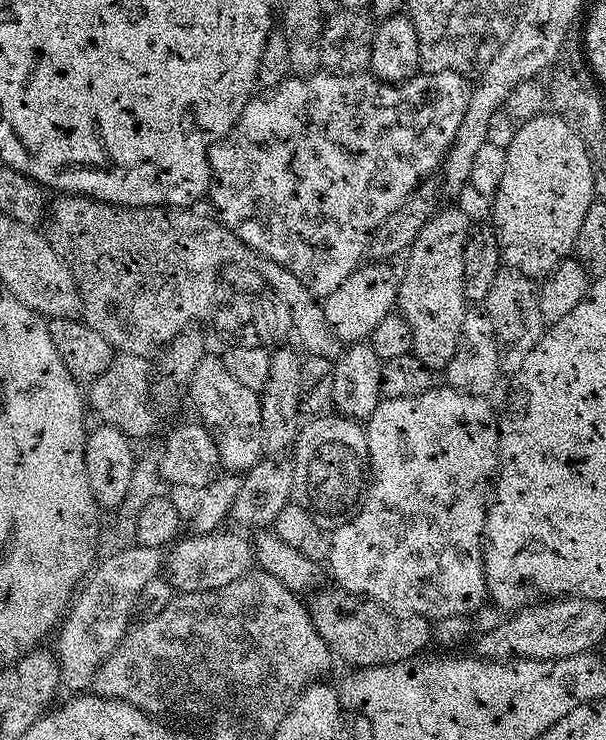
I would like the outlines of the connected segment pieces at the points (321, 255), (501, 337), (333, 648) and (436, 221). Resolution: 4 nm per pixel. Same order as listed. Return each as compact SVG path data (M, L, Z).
M319 71L315 76L298 76L293 75L291 78L283 80L277 88L265 91L264 96L259 94L253 95L248 103L244 105L242 114L232 125L230 131L218 141L217 144L211 144L208 148L208 171L210 173L210 200L212 196L212 204L215 215L218 217L224 227L229 228L239 240L244 242L246 246L250 246L258 254L262 254L266 258L270 258L274 262L278 262L278 266L286 266L286 270L290 270L290 274L294 274L294 278L298 278L298 282L302 282L302 286L310 289L315 296L323 298L334 294L334 290L338 290L338 286L342 286L342 282L346 282L346 278L350 278L350 274L361 267L362 261L365 259L368 251L368 242L370 237L375 233L376 227L382 222L386 222L386 218L390 218L390 214L394 214L394 210L398 210L398 206L402 206L402 202L407 196L418 187L421 182L429 179L439 169L444 162L444 155L448 153L454 142L454 134L458 134L458 126L462 123L462 114L466 114L466 102L468 101L468 93L470 84L465 77L458 72L430 72L427 74L417 74L411 80L405 80L403 84L386 84L383 80L376 79L371 74L361 74L358 76L336 76L332 72Z
M507 266L501 267L494 282L490 282L490 290L482 301L482 308L494 326L492 339L496 342L496 353L500 356L501 373L516 373L522 362L526 362L526 354L534 350L534 346L544 335L546 325L538 310L537 291L533 277Z
M331 587L317 591L307 609L312 616L314 630L318 630L320 637L328 643L329 653L333 657L341 656L346 663L352 664L353 669L386 666L419 657L427 649L424 647L428 640L430 644L433 639L433 625L424 616L397 614L374 600Z
M441 207L418 230L418 238L414 238L411 248L406 253L408 261L404 264L404 277L398 280L398 312L404 317L412 335L412 355L416 356L427 367L442 370L454 358L454 350L458 346L458 338L462 330L462 318L466 311L464 299L464 275L462 274L462 258L464 249L469 247L468 216L460 208Z

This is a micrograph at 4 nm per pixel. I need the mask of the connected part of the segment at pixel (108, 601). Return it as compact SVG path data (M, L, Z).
M120 548L113 556L102 560L91 569L90 575L75 593L55 633L57 636L54 651L60 667L60 683L64 688L68 687L72 694L91 689L96 671L128 633L146 582L162 572L162 552L159 548Z

